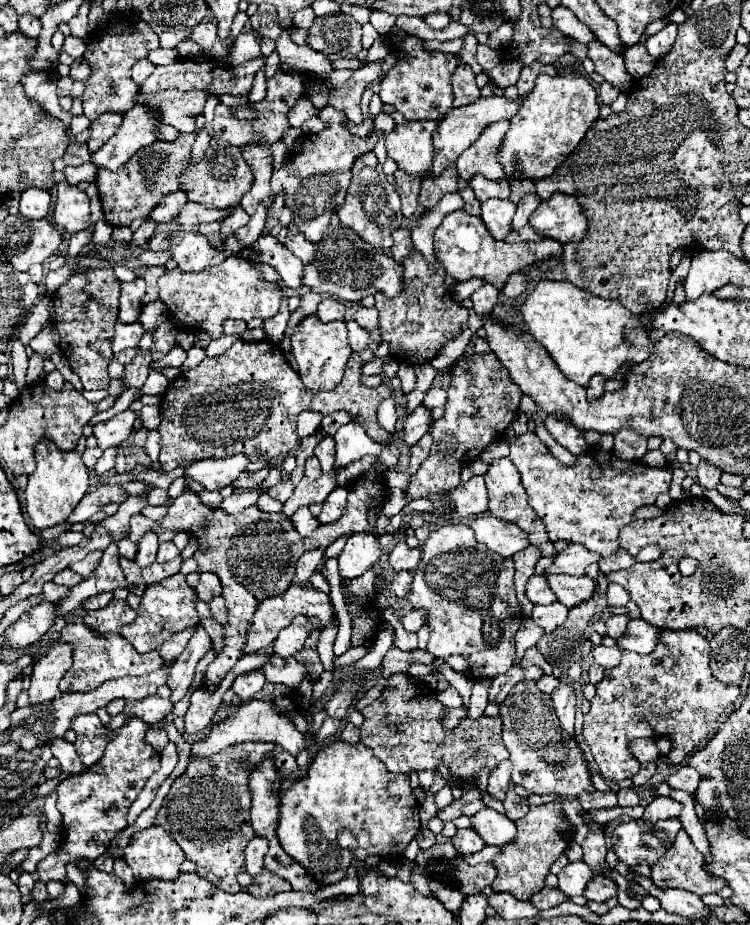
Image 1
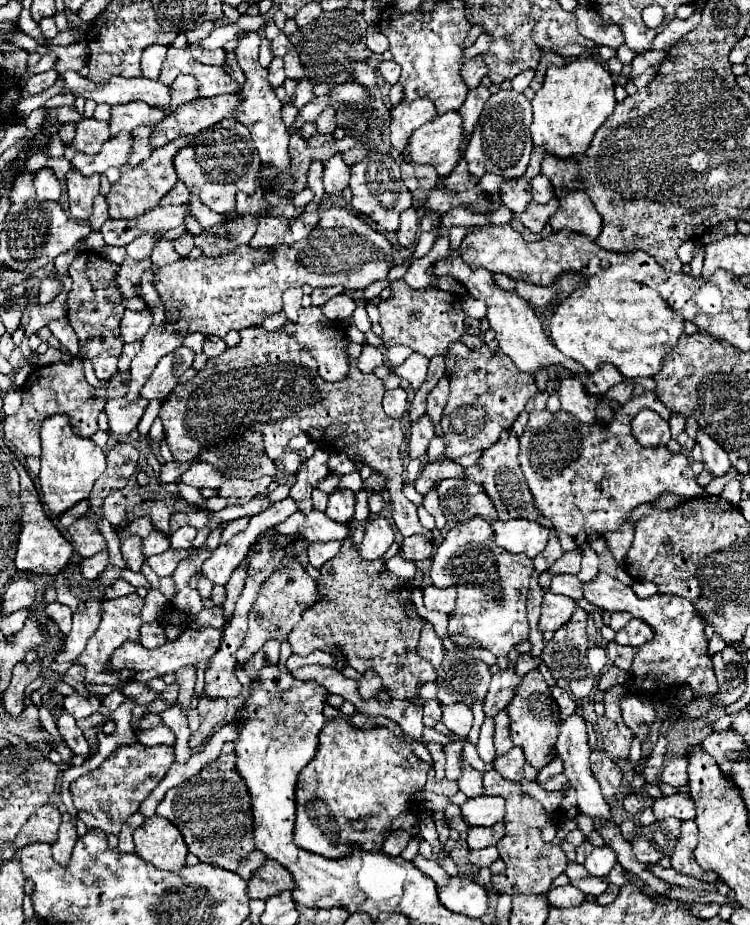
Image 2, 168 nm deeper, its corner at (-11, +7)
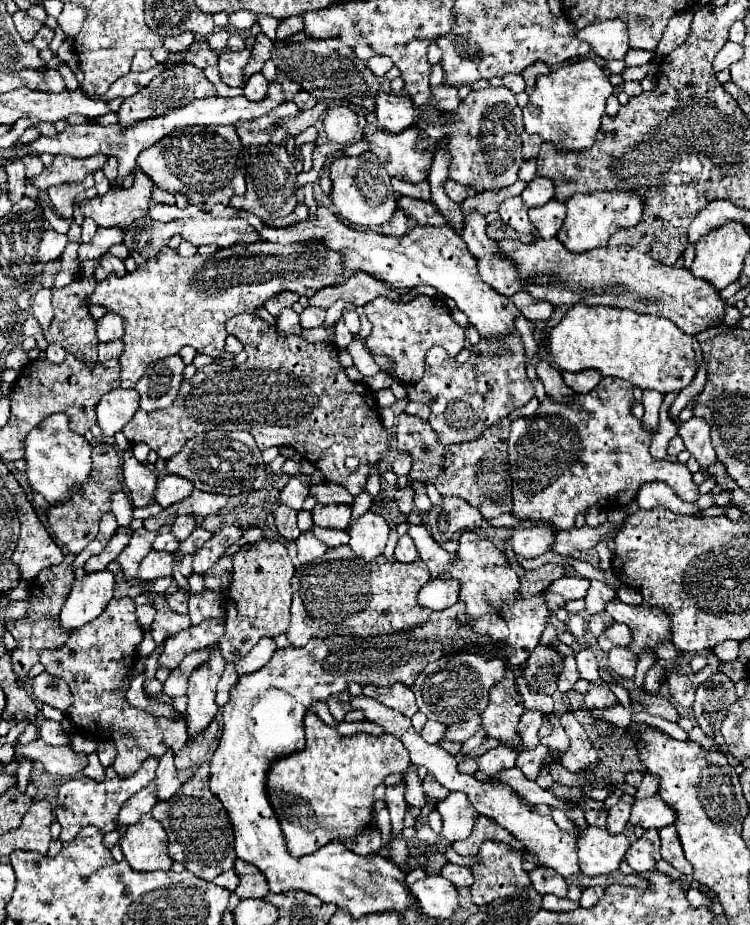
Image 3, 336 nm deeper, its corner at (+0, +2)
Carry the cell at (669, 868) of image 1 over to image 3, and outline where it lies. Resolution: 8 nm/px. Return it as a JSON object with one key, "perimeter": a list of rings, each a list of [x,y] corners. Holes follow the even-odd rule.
{"perimeter":[[[665,826],[659,830],[659,836],[661,836],[661,858],[671,864],[675,870],[679,870],[681,874],[691,874],[693,872],[693,866],[691,862],[687,862],[687,858],[683,856],[683,850],[681,850],[681,842],[677,838],[677,830],[675,826]]]}

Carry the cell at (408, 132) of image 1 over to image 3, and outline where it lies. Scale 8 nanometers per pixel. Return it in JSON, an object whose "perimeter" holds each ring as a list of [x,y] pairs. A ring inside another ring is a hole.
{"perimeter":[[[389,92],[375,94],[375,112],[379,126],[391,134],[399,134],[415,124],[415,106],[409,98]]]}

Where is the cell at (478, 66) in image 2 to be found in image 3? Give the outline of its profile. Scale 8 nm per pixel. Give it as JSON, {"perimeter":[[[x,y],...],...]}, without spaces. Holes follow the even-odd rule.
{"perimeter":[[[439,84],[433,88],[433,96],[437,98],[437,108],[441,110],[455,110],[459,106],[459,96],[457,96],[459,88],[455,86],[447,86],[447,84]]]}

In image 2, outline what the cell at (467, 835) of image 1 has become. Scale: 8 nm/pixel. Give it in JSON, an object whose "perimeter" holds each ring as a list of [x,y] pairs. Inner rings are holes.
{"perimeter":[[[504,823],[492,827],[472,827],[468,829],[468,847],[470,849],[484,849],[496,845],[504,837]]]}

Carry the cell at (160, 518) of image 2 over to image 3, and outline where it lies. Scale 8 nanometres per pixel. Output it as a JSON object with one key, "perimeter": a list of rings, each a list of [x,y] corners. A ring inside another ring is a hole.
{"perimeter":[[[131,450],[123,454],[123,478],[135,508],[145,508],[155,502],[157,476],[145,464],[141,464]]]}

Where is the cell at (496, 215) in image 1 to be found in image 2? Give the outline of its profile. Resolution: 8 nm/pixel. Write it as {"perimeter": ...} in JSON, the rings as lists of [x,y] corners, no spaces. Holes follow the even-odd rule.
{"perimeter":[[[554,197],[552,201],[548,201],[546,205],[540,205],[540,203],[530,203],[528,205],[528,209],[524,211],[524,213],[520,213],[520,215],[516,215],[530,231],[534,231],[534,233],[540,233],[546,225],[548,225],[548,221],[550,221],[550,217],[556,213],[560,209],[560,201]]]}

